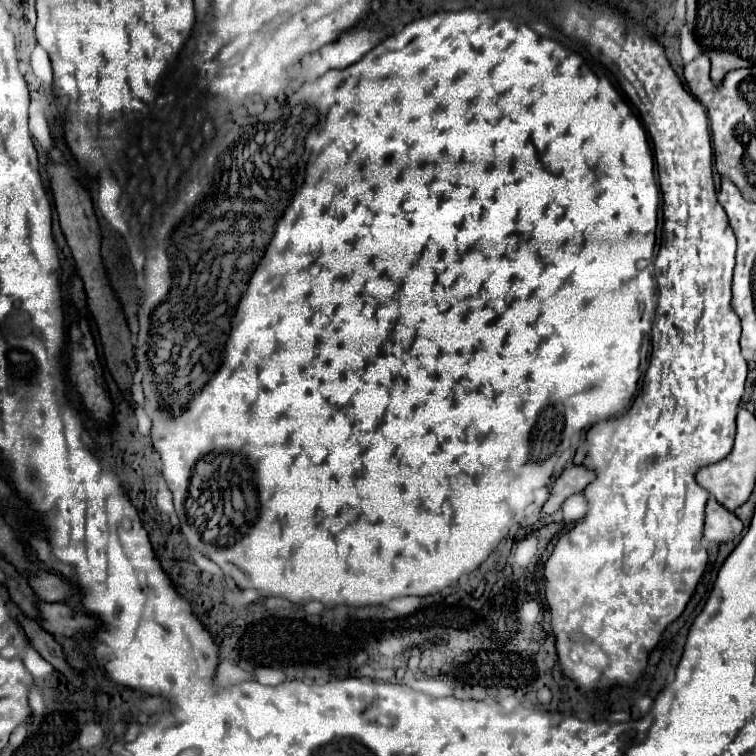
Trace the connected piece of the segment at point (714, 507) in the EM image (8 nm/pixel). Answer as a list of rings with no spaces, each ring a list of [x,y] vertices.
[[[709,498],[707,506],[705,506],[705,530],[703,536],[705,540],[713,540],[713,542],[729,542],[735,540],[743,530],[743,522],[729,512],[725,506],[717,504],[717,500]]]

